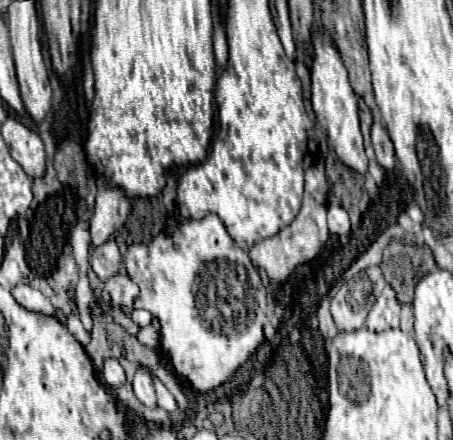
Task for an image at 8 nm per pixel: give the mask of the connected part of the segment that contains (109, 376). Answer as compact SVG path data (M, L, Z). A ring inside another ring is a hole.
M107 357L107 359L103 361L103 379L105 379L105 383L107 383L109 387L113 387L113 389L125 383L125 371L123 371L123 367L119 365L117 359Z

